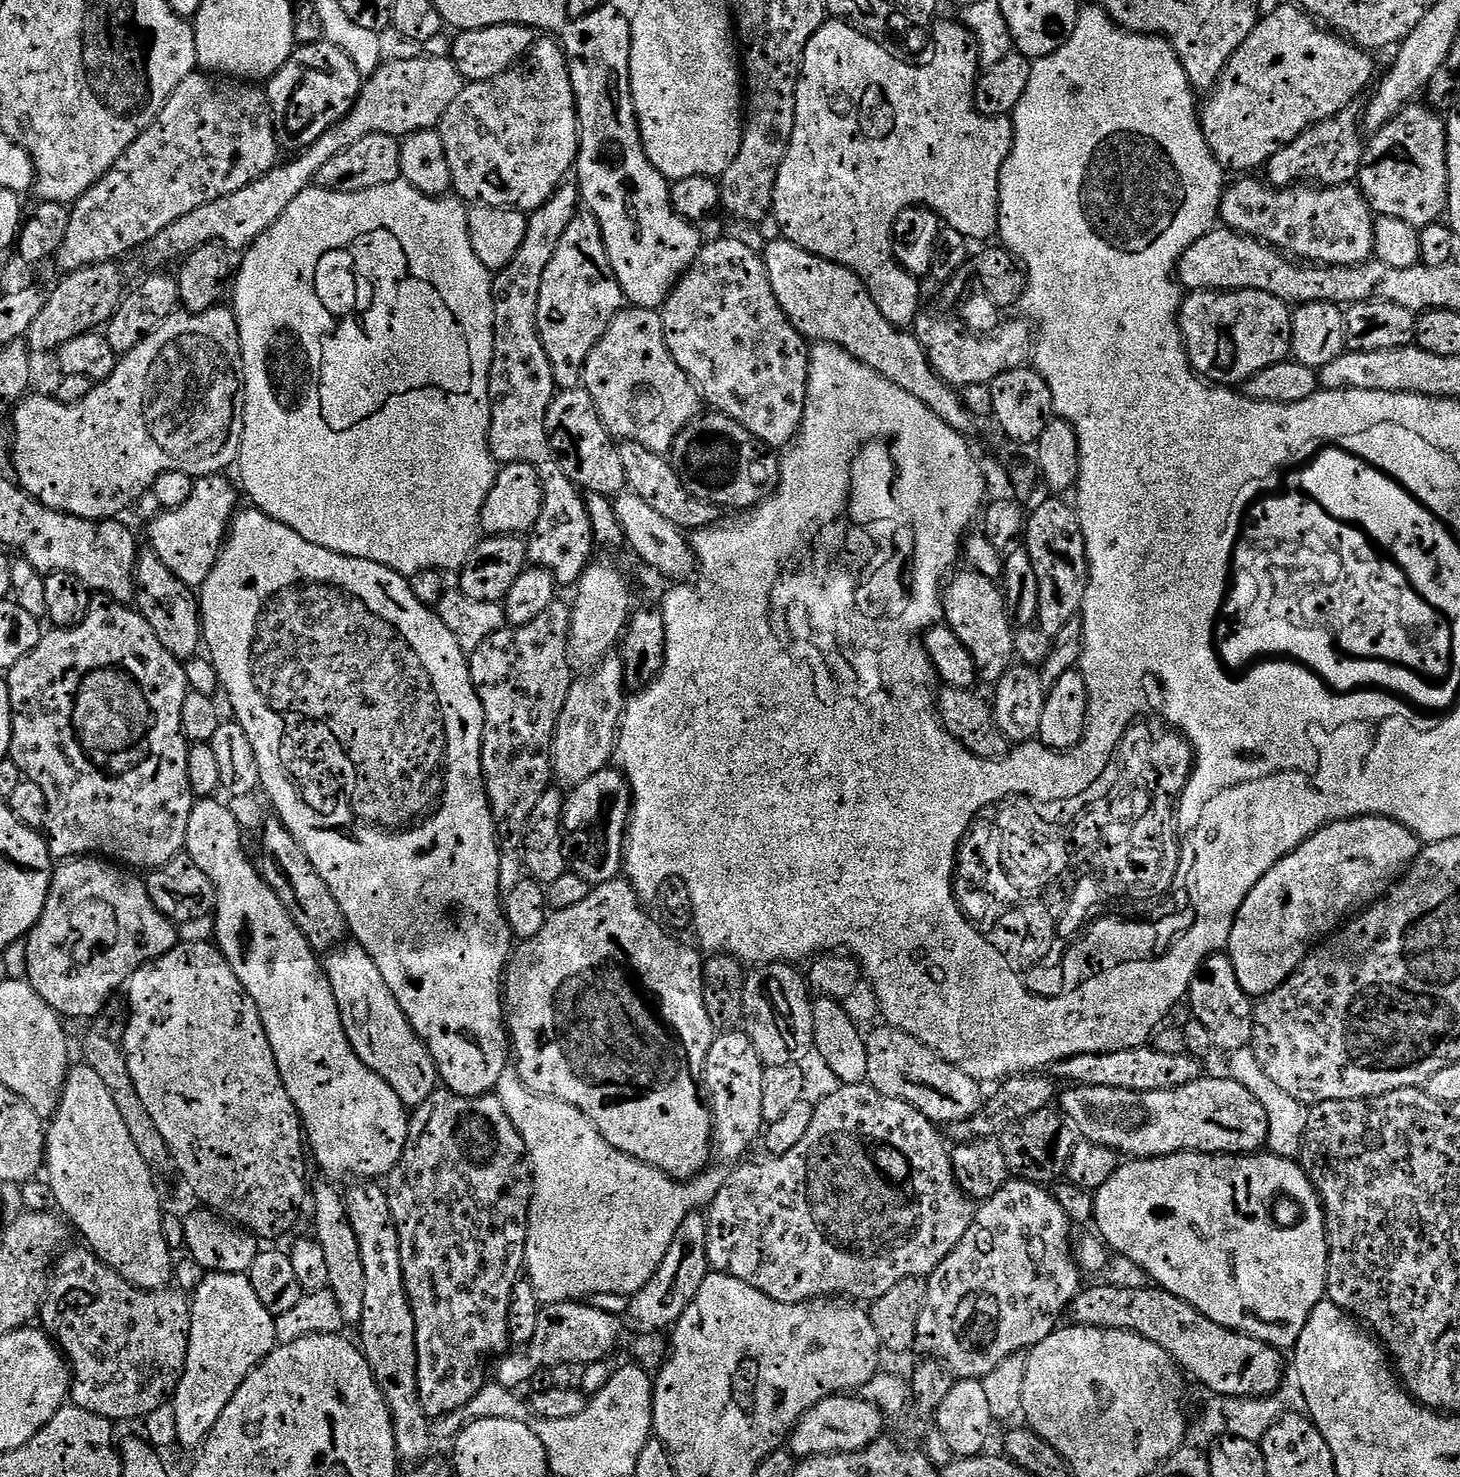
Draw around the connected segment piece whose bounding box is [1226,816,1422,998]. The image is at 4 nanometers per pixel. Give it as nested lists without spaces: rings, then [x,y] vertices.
[[[1355,816],[1353,820],[1335,820],[1334,823],[1327,824],[1325,828],[1319,828],[1310,838],[1306,838],[1302,842],[1302,846],[1298,846],[1293,852],[1286,854],[1286,858],[1282,858],[1278,861],[1258,882],[1258,886],[1254,886],[1254,890],[1250,890],[1246,902],[1242,902],[1242,910],[1236,916],[1226,951],[1230,959],[1234,962],[1234,974],[1238,974],[1238,982],[1242,986],[1242,990],[1246,990],[1246,994],[1253,998],[1263,998],[1269,996],[1274,990],[1278,990],[1278,986],[1282,986],[1282,982],[1286,982],[1289,976],[1295,974],[1296,967],[1308,957],[1308,953],[1311,952],[1317,944],[1331,936],[1332,933],[1337,931],[1349,918],[1375,904],[1381,896],[1385,895],[1388,889],[1391,888],[1392,885],[1411,868],[1412,863],[1419,858],[1421,847],[1422,841],[1406,826],[1402,826],[1397,820],[1391,820],[1385,816]]]

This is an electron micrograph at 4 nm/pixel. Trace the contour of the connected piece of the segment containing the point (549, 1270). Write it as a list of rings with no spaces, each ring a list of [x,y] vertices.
[[[512,1066],[504,1071],[502,1078],[498,1078],[494,1095],[502,1102],[502,1110],[506,1110],[506,1114],[510,1118],[510,1122],[514,1122],[518,1134],[522,1134],[522,1142],[526,1146],[532,1165],[532,1205],[528,1211],[528,1237],[526,1238],[524,1262],[526,1278],[534,1286],[534,1294],[540,1300],[541,1305],[544,1306],[580,1302],[585,1298],[592,1298],[588,1296],[625,1296],[625,1298],[631,1298],[636,1293],[641,1292],[650,1282],[652,1275],[658,1270],[662,1258],[666,1258],[666,1250],[670,1250],[670,1242],[674,1242],[674,1234],[678,1234],[678,1226],[682,1226],[682,1222],[687,1216],[693,1215],[695,1208],[692,1207],[696,1203],[707,1206],[712,1203],[714,1198],[718,1198],[718,1190],[722,1190],[722,1186],[726,1186],[726,1178],[730,1178],[733,1170],[731,1163],[716,1162],[703,1174],[695,1177],[691,1186],[674,1180],[662,1170],[638,1162],[634,1157],[622,1154],[617,1148],[610,1146],[610,1142],[606,1142],[606,1138],[602,1138],[598,1126],[594,1126],[594,1122],[590,1122],[590,1118],[586,1118],[586,1114],[582,1114],[582,1110],[549,1096],[539,1096],[538,1093],[525,1088],[522,1078],[516,1072],[515,1067]]]

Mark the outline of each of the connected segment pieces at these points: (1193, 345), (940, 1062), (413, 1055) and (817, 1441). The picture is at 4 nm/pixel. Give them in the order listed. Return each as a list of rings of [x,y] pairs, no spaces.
[[[1205,290],[1185,295],[1180,306],[1180,333],[1184,335],[1184,348],[1188,352],[1188,360],[1192,363],[1193,370],[1213,384],[1240,386],[1254,374],[1258,374],[1275,364],[1281,364],[1284,360],[1289,359],[1292,350],[1292,314],[1293,309],[1285,304],[1284,301],[1274,298],[1274,294],[1266,294],[1258,290],[1242,290],[1241,292],[1214,292]]]
[[[883,1026],[877,1032],[868,1032],[867,1083],[882,1094],[904,1100],[914,1106],[937,1126],[951,1126],[959,1120],[968,1120],[982,1107],[981,1081],[970,1078],[937,1052],[918,1042],[899,1028]]]
[[[345,942],[323,957],[322,967],[330,978],[334,999],[338,1002],[338,1014],[342,1014],[342,1030],[346,1030],[350,1046],[354,1046],[354,1054],[358,1054],[358,1058],[362,1058],[362,1062],[378,1074],[378,1078],[386,1081],[390,1090],[402,1098],[405,1108],[415,1110],[422,1106],[422,1102],[426,1102],[426,1098],[430,1098],[430,1094],[438,1088],[436,1063],[422,1038],[410,1026],[402,1006],[398,1006],[398,998],[390,994],[390,986],[386,986],[386,978],[382,978],[378,966],[374,966],[374,958],[370,958],[360,944]]]
[[[859,1395],[828,1396],[804,1413],[803,1418],[792,1429],[792,1435],[786,1441],[786,1448],[789,1448],[796,1458],[860,1452],[863,1448],[869,1448],[875,1440],[881,1439],[880,1419],[880,1409],[862,1400]]]

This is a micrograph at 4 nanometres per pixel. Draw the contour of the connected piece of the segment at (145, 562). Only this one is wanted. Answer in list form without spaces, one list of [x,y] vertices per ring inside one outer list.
[[[150,550],[139,553],[136,562],[136,598],[135,607],[150,622],[158,642],[170,650],[176,659],[185,662],[195,657],[202,648],[202,625],[200,622],[200,601],[197,593],[187,588]]]

